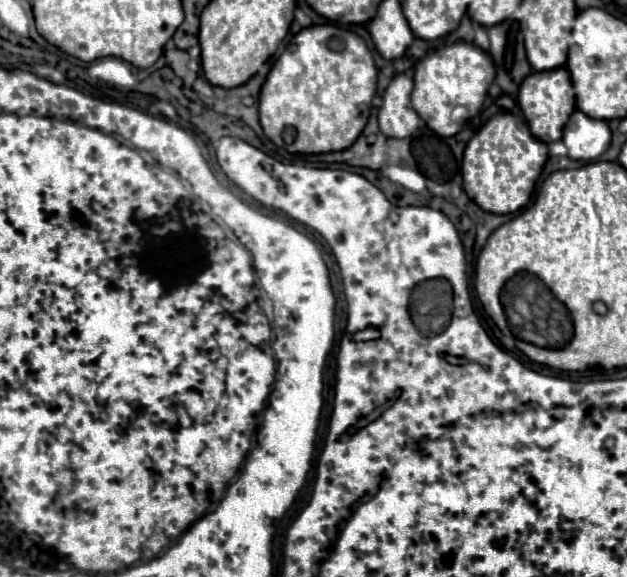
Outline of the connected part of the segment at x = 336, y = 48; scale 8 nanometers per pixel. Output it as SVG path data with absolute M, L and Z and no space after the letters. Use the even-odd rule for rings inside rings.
M337 24L303 28L273 64L259 94L265 136L293 154L349 148L367 124L377 88L377 68L365 40Z

